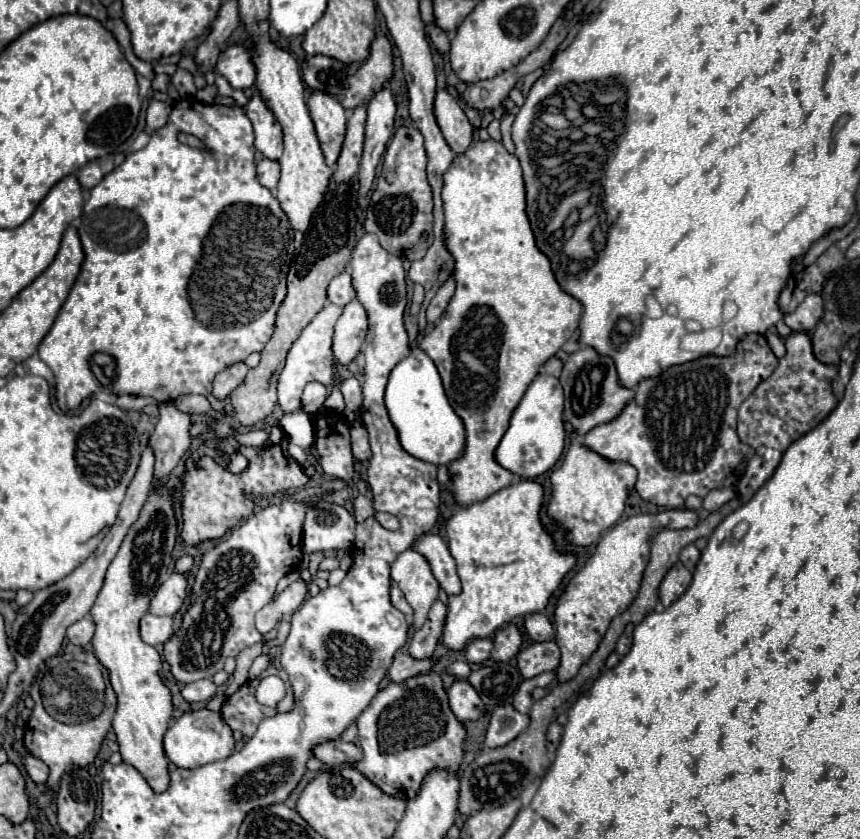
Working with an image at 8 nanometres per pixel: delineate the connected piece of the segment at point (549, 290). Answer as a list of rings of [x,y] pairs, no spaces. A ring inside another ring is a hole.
[[[473,140],[463,154],[457,154],[449,170],[443,174],[441,198],[445,212],[445,246],[455,260],[455,292],[435,328],[419,342],[419,348],[435,362],[445,394],[455,414],[461,416],[465,424],[465,452],[459,460],[449,464],[449,472],[457,502],[467,506],[481,502],[511,484],[513,474],[495,462],[495,448],[509,428],[509,418],[515,406],[537,376],[539,368],[547,358],[561,350],[573,332],[577,332],[583,308],[575,298],[561,290],[547,256],[535,246],[535,236],[525,214],[521,166],[515,154],[509,154],[501,142]]]

